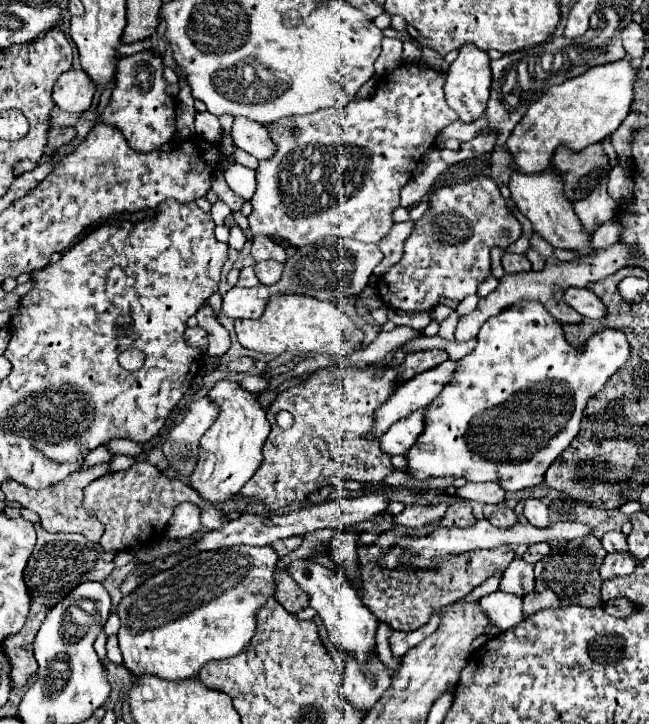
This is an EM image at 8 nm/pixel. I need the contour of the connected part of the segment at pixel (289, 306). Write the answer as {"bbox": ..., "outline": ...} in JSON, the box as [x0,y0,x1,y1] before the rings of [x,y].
{"bbox":[235,294,363,362],"outline":[[[277,294],[269,298],[263,316],[257,320],[235,320],[235,332],[239,344],[251,350],[273,354],[297,352],[297,356],[307,352],[331,352],[339,362],[355,352],[363,340],[363,332],[333,302],[301,294]]]}

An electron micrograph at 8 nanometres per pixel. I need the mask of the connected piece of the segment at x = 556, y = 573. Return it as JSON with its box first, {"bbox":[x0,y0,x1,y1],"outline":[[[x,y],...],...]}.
{"bbox":[523,538,607,616],"outline":[[[591,538],[591,542],[585,542],[581,546],[577,546],[577,552],[573,554],[565,554],[565,552],[553,552],[549,556],[545,556],[545,560],[539,560],[535,564],[535,590],[523,596],[523,614],[531,616],[533,612],[545,610],[545,608],[567,608],[569,604],[579,604],[583,608],[603,608],[607,604],[603,604],[601,600],[601,576],[599,576],[599,568],[603,564],[605,558],[605,548],[601,546],[601,542],[597,538]]]}

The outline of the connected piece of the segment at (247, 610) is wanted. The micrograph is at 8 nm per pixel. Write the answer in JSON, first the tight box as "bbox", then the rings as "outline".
{"bbox":[117,546,279,680],"outline":[[[233,546],[217,552],[201,552],[201,556],[189,556],[181,564],[165,572],[157,572],[119,602],[117,614],[121,618],[119,646],[123,652],[123,664],[135,676],[155,674],[165,680],[195,678],[199,670],[211,660],[223,660],[237,656],[257,632],[257,612],[269,596],[275,596],[275,566],[279,556],[269,546]]]}

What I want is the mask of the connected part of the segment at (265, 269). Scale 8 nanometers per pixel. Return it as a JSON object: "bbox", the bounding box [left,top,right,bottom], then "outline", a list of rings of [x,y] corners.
{"bbox":[255,260,283,284],"outline":[[[267,260],[267,262],[257,262],[255,264],[255,274],[259,278],[261,284],[275,284],[281,280],[283,274],[283,264],[275,262],[275,260]]]}

